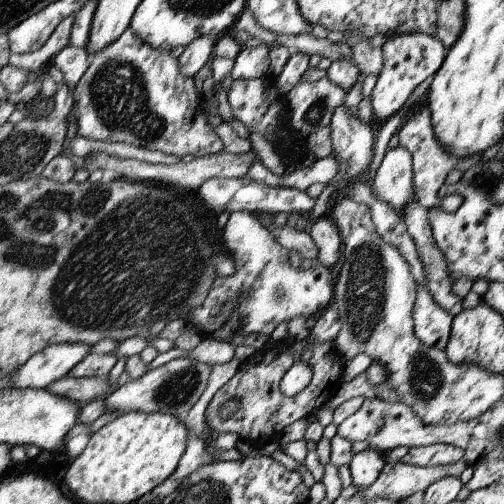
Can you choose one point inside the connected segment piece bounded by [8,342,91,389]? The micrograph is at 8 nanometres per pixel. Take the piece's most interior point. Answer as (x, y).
(55, 361)

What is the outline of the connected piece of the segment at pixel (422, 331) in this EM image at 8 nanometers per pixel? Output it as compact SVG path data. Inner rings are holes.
M416 284L414 304L413 329L416 338L426 346L444 351L450 338L452 314L435 303L424 284Z

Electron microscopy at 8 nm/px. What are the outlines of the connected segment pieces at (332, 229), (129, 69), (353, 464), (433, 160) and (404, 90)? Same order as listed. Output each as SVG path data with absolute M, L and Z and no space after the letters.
M328 215L316 220L309 233L318 248L317 263L330 269L336 262L339 262L343 244L338 227Z
M128 25L116 42L91 55L84 76L74 87L72 111L77 121L77 134L94 141L124 142L129 146L158 150L179 158L186 154L198 158L223 151L222 140L203 115L203 101L195 91L194 79L180 74L178 58L174 58L170 52L163 48L152 48L138 38Z
M368 448L354 454L348 464L353 485L364 489L370 486L380 476L386 461L385 455L375 449Z
M427 104L406 118L398 131L399 145L406 148L412 155L416 202L427 209L432 208L432 206L440 206L442 200L438 200L438 189L444 185L448 173L454 171L454 166L458 166L459 158L452 156L450 152L446 154L446 148L438 142L438 138L434 134L434 126L432 126L432 115Z
M419 32L389 37L381 49L383 52L382 72L377 76L370 99L373 113L384 123L406 104L410 94L414 93L420 82L435 76L446 58L447 50L436 35L428 36Z

